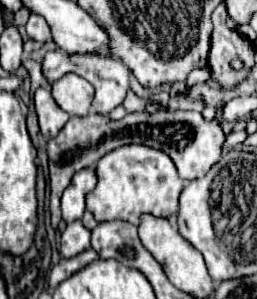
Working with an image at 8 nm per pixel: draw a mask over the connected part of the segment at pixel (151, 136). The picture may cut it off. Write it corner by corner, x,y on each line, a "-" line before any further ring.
165,110
163,114
127,114
123,120
109,120
107,116
89,112
87,116
71,116
61,132
51,138
51,160
49,160
49,182
51,182
51,222
53,228
61,222
61,194
69,186
71,176
87,166
97,164
103,154
125,146
125,144
145,144
163,150
175,162
179,176
183,180
201,178
207,170
219,162
225,144
225,132
217,118
205,120
201,112
185,110

